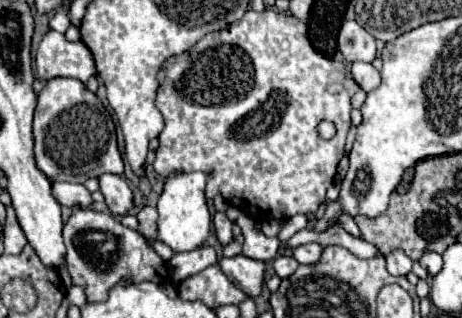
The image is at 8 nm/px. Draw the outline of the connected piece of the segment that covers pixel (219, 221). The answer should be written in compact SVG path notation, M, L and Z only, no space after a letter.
M224 212L214 214L214 228L216 228L216 236L222 246L232 242L232 222L228 220L228 216Z

